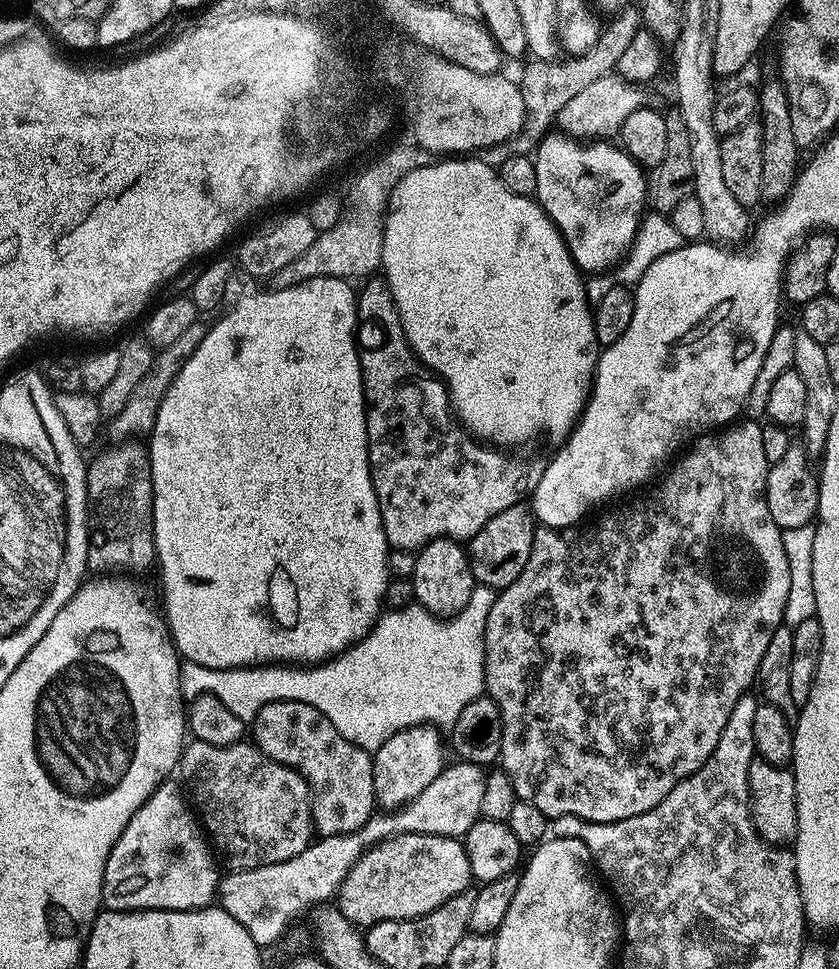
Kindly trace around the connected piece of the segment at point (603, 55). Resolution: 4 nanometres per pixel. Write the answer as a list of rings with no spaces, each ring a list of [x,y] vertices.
[[[625,6],[613,16],[616,17],[609,24],[607,21],[601,27],[598,42],[594,42],[594,46],[590,46],[590,50],[586,50],[581,56],[565,59],[565,64],[553,60],[531,61],[532,65],[525,70],[524,77],[519,77],[518,80],[524,99],[524,129],[510,143],[484,149],[482,158],[491,168],[499,169],[500,164],[511,156],[529,155],[557,123],[560,111],[566,106],[566,102],[570,102],[570,98],[575,98],[598,78],[613,75],[617,71],[618,60],[625,53],[626,46],[633,41],[634,34],[642,29],[642,12],[639,7]]]

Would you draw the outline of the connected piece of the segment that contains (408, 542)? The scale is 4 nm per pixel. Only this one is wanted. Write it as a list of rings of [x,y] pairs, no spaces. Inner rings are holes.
[[[368,278],[363,281],[364,289],[359,289],[356,298],[356,342],[360,354],[360,369],[362,370],[362,382],[364,383],[364,407],[367,408],[366,414],[366,434],[368,435],[368,469],[372,475],[372,485],[374,494],[380,503],[380,513],[382,514],[382,526],[384,533],[392,548],[410,548],[419,550],[432,540],[459,540],[467,542],[471,540],[494,514],[502,514],[502,510],[510,510],[510,506],[521,503],[531,493],[532,489],[542,478],[544,473],[545,461],[539,460],[536,456],[523,456],[520,450],[511,456],[511,451],[501,450],[496,446],[489,446],[473,436],[463,424],[460,423],[451,403],[448,389],[443,380],[436,373],[431,372],[416,357],[416,351],[410,346],[410,342],[404,333],[404,327],[400,321],[400,315],[394,302],[394,294],[390,290],[387,280],[383,278]]]

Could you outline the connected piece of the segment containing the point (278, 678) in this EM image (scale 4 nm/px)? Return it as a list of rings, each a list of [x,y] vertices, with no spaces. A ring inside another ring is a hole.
[[[477,586],[470,594],[470,602],[466,602],[462,611],[457,616],[447,618],[435,616],[433,612],[426,610],[421,604],[409,602],[405,608],[396,608],[393,612],[385,611],[377,616],[372,631],[367,632],[361,640],[357,640],[356,643],[333,656],[332,659],[317,662],[311,666],[293,666],[288,662],[277,662],[274,664],[257,664],[246,668],[207,668],[206,666],[184,662],[180,666],[180,691],[188,698],[216,696],[218,702],[222,702],[222,706],[226,706],[226,710],[230,710],[230,714],[238,714],[238,718],[245,722],[255,721],[256,716],[262,710],[262,706],[266,706],[270,702],[282,702],[283,700],[306,702],[306,706],[314,706],[314,710],[322,710],[322,714],[326,714],[326,718],[330,718],[330,722],[334,722],[334,730],[338,730],[338,734],[342,734],[342,738],[346,738],[350,742],[354,742],[354,746],[374,754],[380,749],[382,742],[386,742],[386,738],[394,738],[394,734],[398,734],[403,728],[412,728],[415,724],[430,724],[441,730],[451,729],[452,723],[458,718],[458,714],[462,714],[462,709],[470,702],[474,702],[474,698],[485,695],[484,635],[486,634],[486,618],[490,618],[490,606],[494,606],[496,598],[497,593],[493,589]]]

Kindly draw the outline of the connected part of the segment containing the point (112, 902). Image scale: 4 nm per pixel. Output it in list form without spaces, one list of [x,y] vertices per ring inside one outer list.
[[[172,782],[156,788],[134,818],[130,818],[118,842],[114,842],[104,871],[102,904],[105,909],[134,912],[161,908],[189,912],[195,908],[207,908],[217,899],[222,875],[221,869],[216,869],[217,857],[185,793],[177,788]]]

